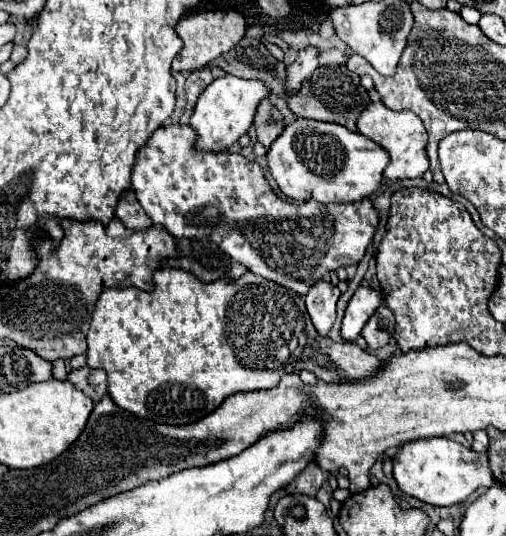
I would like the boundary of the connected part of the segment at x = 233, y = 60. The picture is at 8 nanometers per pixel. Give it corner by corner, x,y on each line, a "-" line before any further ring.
244,37
232,51
214,59
208,67
220,67
226,73
246,77
246,79
262,79
270,85
270,91
284,97
284,81
286,81
286,65
276,61
262,41

